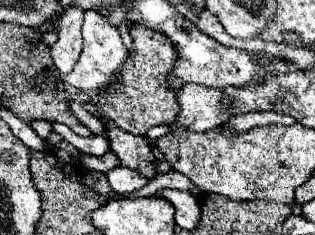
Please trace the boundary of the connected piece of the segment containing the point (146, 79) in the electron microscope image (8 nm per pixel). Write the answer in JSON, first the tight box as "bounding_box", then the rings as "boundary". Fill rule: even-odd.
{"bounding_box":[97,25,177,135],"boundary":[[[131,25],[129,35],[133,39],[133,53],[129,53],[125,67],[121,67],[121,87],[117,87],[115,93],[97,91],[97,111],[101,117],[103,127],[107,129],[107,123],[113,121],[117,127],[133,133],[133,135],[145,135],[149,127],[161,125],[161,123],[173,123],[177,117],[177,89],[171,89],[167,79],[173,69],[173,63],[177,61],[177,49],[167,39],[167,35],[153,31],[143,25]]]}

